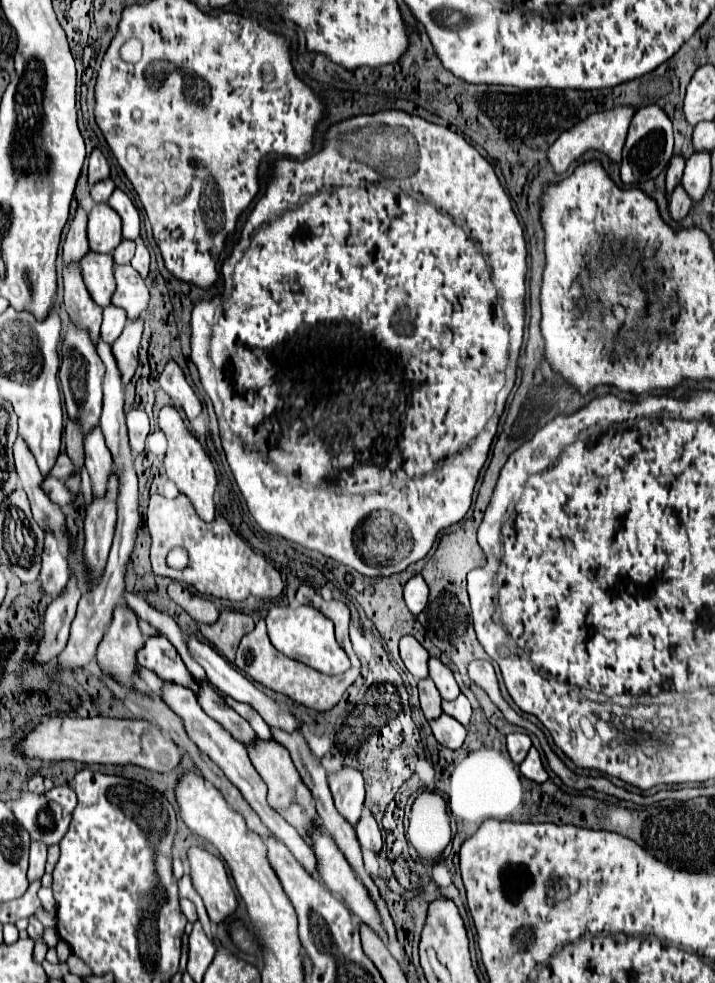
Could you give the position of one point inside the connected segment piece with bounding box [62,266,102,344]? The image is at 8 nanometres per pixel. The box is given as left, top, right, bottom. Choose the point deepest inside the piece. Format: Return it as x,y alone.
84,312

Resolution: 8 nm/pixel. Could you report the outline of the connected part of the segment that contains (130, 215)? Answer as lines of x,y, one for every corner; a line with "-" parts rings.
116,188
108,200
108,204
120,214
122,218
122,236
124,238
130,238
130,240
136,240
138,234
140,234
140,216
138,216
138,210
134,206
134,202
120,190

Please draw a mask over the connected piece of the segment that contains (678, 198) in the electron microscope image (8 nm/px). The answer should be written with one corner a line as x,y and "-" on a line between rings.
678,186
678,188
674,190
674,194
670,196
670,216
672,216
676,222
684,220
686,214
688,214
688,210
690,210
690,206
692,206
692,202
690,202
688,194
684,192
682,186

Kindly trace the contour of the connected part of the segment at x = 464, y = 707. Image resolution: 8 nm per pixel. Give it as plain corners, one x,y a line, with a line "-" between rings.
460,694
460,698
456,698
454,702
442,702
442,710
456,718
464,728
468,728
470,724
470,718
472,718
472,708
470,708
470,702
464,694

